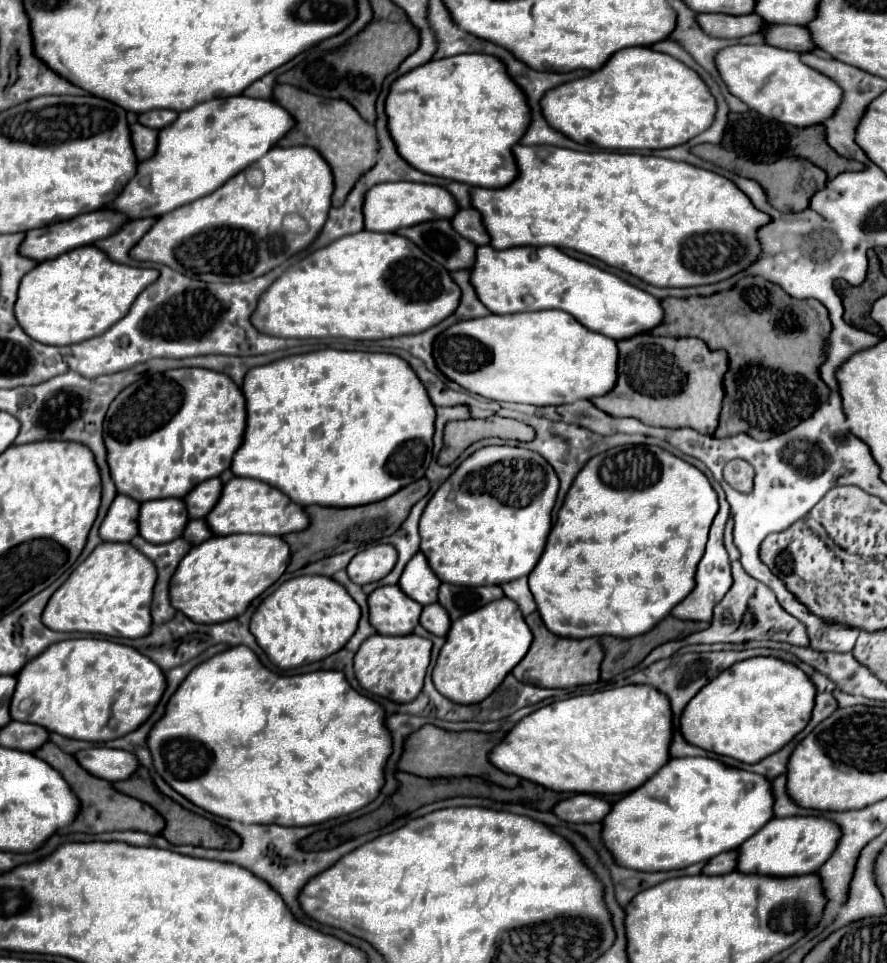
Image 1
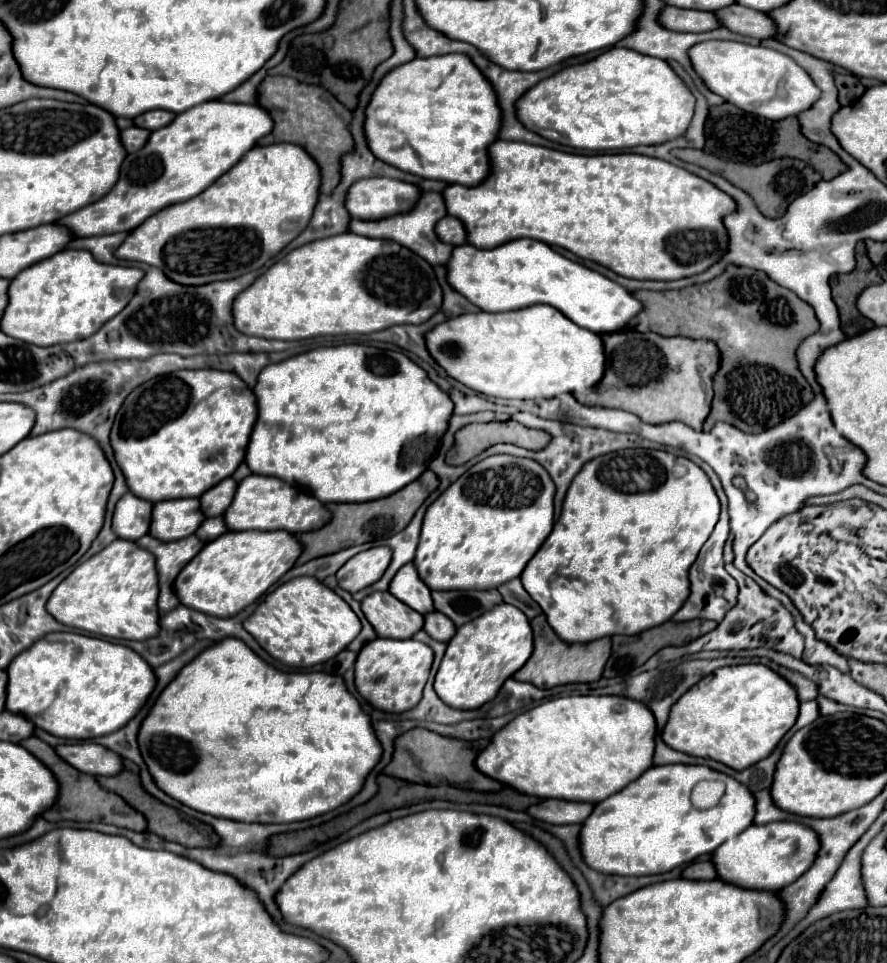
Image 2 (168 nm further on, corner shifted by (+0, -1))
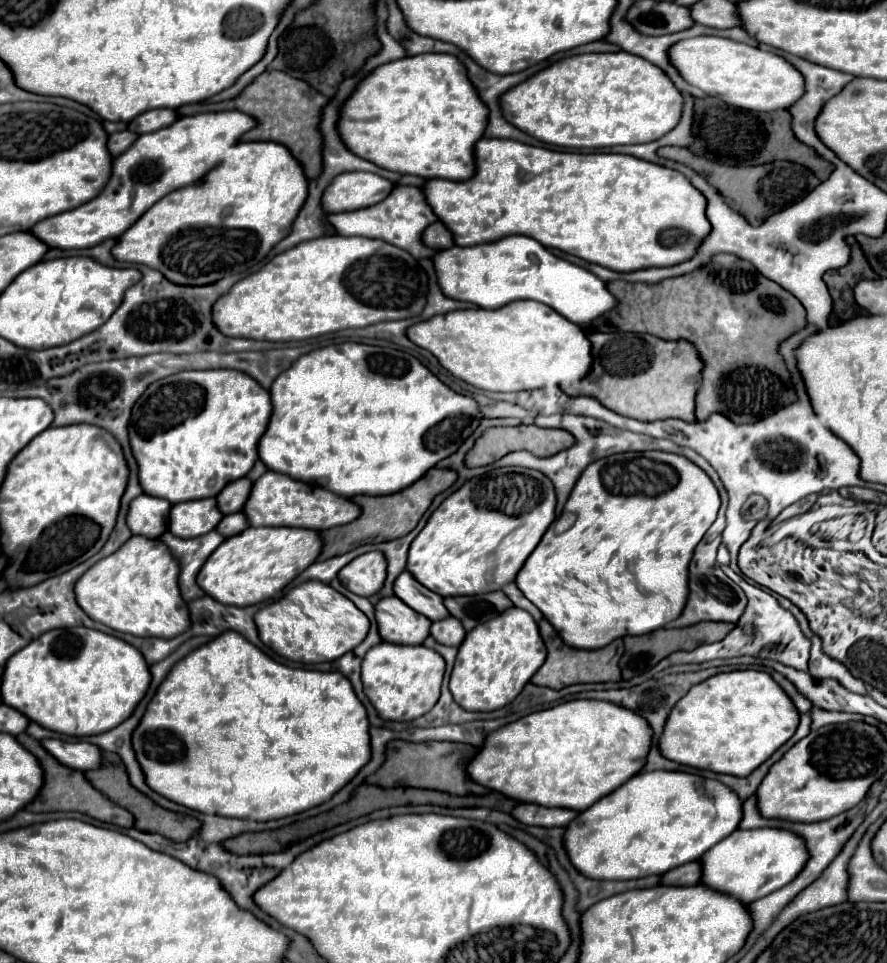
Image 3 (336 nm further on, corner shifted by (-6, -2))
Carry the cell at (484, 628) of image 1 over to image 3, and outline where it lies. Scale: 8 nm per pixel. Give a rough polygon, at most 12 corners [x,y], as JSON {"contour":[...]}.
{"contour":[[508,608],[466,632],[448,688],[470,712],[510,704],[546,658]]}

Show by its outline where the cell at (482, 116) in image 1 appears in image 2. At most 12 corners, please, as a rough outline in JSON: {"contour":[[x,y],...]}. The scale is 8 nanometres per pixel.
{"contour":[[466,55],[416,57],[374,89],[376,159],[478,185],[500,129]]}

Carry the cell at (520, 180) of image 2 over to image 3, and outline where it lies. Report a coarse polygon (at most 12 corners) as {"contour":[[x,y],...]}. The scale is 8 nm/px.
{"contour":[[478,140],[428,180],[460,246],[536,238],[616,272],[712,232],[682,172]]}

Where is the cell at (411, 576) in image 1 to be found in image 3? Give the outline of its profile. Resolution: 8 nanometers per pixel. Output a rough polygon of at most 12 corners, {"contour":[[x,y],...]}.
{"contour":[[408,570],[394,594],[432,622],[450,616],[442,596],[424,588]]}

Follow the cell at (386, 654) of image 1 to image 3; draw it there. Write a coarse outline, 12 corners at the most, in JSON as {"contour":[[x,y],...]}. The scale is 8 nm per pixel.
{"contour":[[380,642],[361,663],[378,716],[410,722],[440,696],[444,658]]}

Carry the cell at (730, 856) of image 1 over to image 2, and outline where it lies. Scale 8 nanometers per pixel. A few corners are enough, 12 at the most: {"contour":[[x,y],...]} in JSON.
{"contour":[[694,861],[682,871],[684,879],[716,879],[710,861]]}

